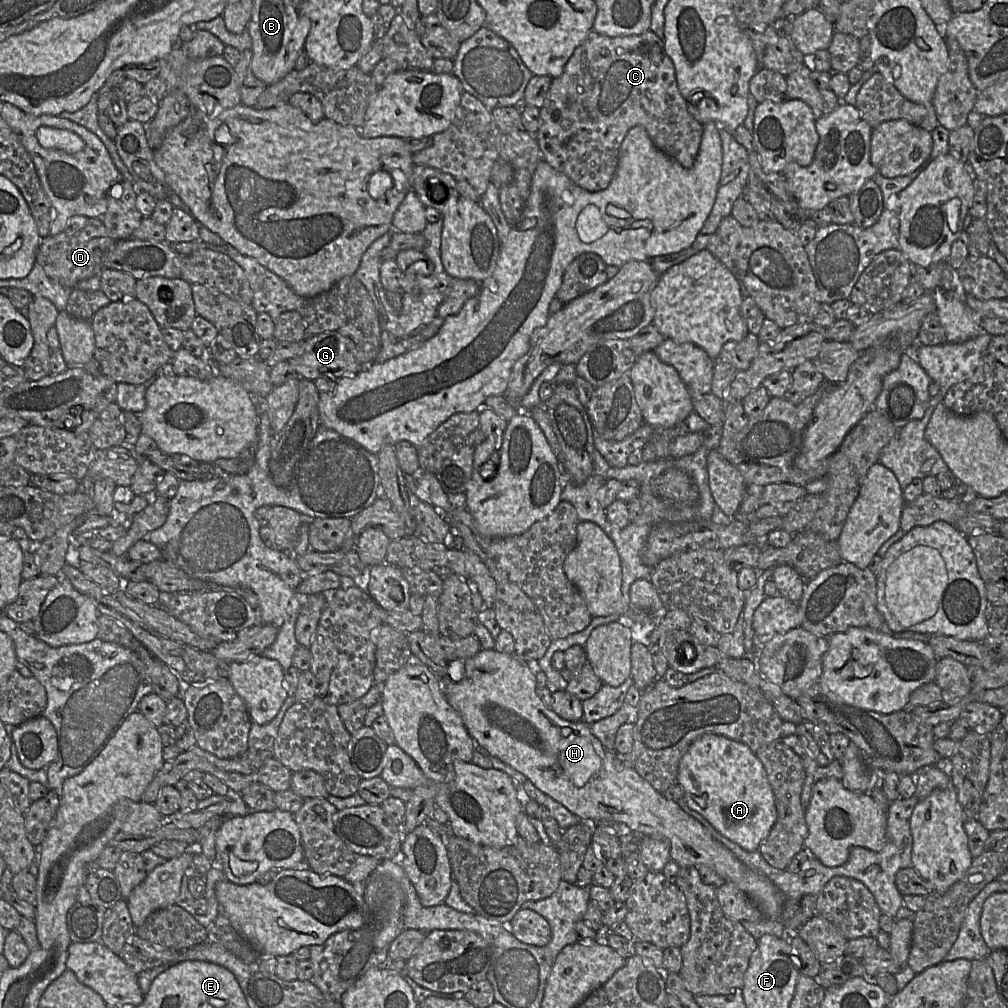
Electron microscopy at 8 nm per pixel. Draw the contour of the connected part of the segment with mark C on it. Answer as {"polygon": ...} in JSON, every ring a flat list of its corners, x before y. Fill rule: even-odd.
{"polygon":[[650,30,640,35,618,37,609,37,591,31,585,41,575,49,567,61,563,73,559,77,552,79,543,105,539,108,539,116,540,126,535,134,535,139,542,153,543,160,554,169,565,174,576,185,590,192,601,191,609,186,617,169,621,143,627,132,634,126,642,126,654,145,668,156,677,160,685,169,693,167,703,135,703,125,689,112,686,101,679,91,675,66,672,59,666,53,664,40]]}

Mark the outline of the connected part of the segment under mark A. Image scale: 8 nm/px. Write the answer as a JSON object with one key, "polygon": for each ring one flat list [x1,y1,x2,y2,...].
{"polygon":[[716,734,696,739,683,755,678,769,677,783,683,789,683,800,701,814,719,833,746,851,756,851,769,835,777,819,772,787,762,762,746,744]]}

